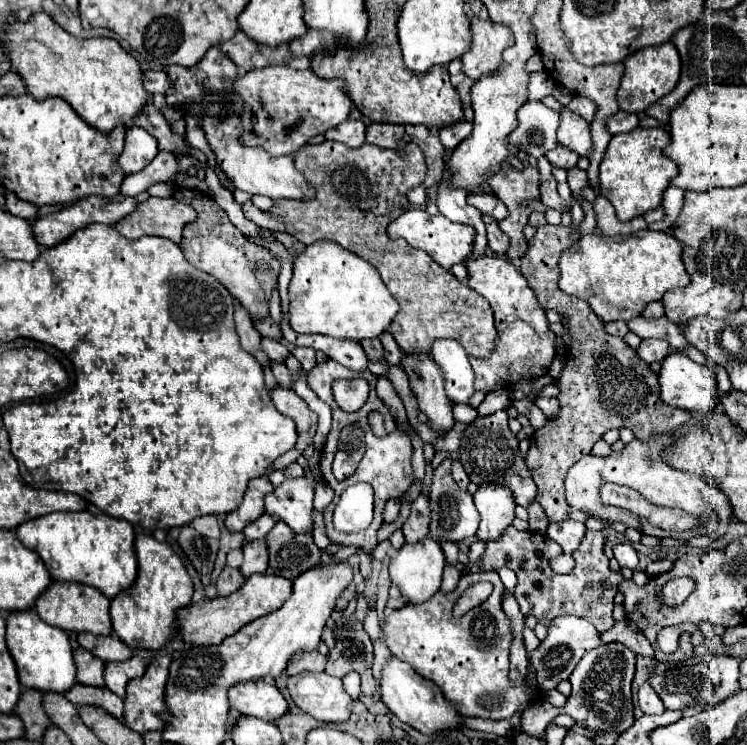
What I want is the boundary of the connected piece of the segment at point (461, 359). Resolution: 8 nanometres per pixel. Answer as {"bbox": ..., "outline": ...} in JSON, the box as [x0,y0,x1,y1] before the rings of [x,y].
{"bbox":[431,339,475,403],"outline":[[[437,339],[431,345],[431,357],[443,371],[447,397],[453,403],[467,403],[475,391],[475,375],[463,345],[455,339]]]}

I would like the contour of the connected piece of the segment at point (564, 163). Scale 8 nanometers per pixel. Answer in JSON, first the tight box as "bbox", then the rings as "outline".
{"bbox":[547,147,579,169],"outline":[[[555,147],[551,149],[547,155],[551,165],[557,165],[557,167],[565,167],[565,169],[573,169],[579,161],[579,155],[575,155],[575,151],[567,151],[567,147]]]}

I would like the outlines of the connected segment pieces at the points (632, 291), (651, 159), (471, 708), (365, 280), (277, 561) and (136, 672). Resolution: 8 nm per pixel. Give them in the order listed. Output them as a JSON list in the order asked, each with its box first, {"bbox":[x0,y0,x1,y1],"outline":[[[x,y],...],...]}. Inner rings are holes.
[{"bbox":[559,231,689,321],"outline":[[[639,231],[629,237],[583,235],[559,259],[559,287],[567,295],[585,299],[601,321],[629,321],[645,309],[647,303],[659,301],[665,291],[685,287],[689,275],[681,261],[681,241],[665,231]]]},{"bbox":[599,127,679,221],"outline":[[[637,127],[635,131],[629,131],[625,135],[611,137],[601,161],[599,179],[601,179],[603,197],[611,201],[621,221],[635,219],[661,205],[663,191],[669,187],[671,179],[679,173],[679,169],[675,167],[675,161],[663,155],[663,149],[669,143],[671,143],[671,137],[661,127],[655,127],[655,129]]]},{"bbox":[383,571,535,719],"outline":[[[495,571],[485,573],[463,573],[457,589],[451,593],[435,593],[423,603],[409,603],[395,609],[385,617],[383,637],[391,653],[409,663],[421,677],[435,681],[443,691],[445,699],[455,705],[463,717],[481,717],[481,719],[507,719],[511,717],[521,703],[535,701],[535,689],[529,685],[511,687],[509,685],[509,649],[513,641],[513,629],[509,617],[501,609],[503,583]],[[477,581],[493,583],[493,593],[485,603],[465,613],[461,619],[451,617],[451,609],[459,595]],[[505,691],[497,709],[485,709],[479,705],[481,695]]]},{"bbox":[289,241,399,341],"outline":[[[317,241],[313,245],[307,245],[305,251],[295,257],[293,279],[289,283],[289,323],[295,333],[319,333],[337,339],[363,341],[379,337],[383,331],[387,331],[397,311],[399,303],[379,279],[377,269],[355,253],[339,247],[339,243]]]},{"bbox":[267,521,321,581],"outline":[[[277,521],[275,527],[267,533],[267,545],[269,567],[275,575],[293,581],[307,569],[319,565],[321,549],[313,543],[313,537],[291,531],[283,521]]]},{"bbox":[105,655,145,695],"outline":[[[133,655],[127,661],[119,663],[105,663],[105,687],[111,689],[115,695],[125,695],[125,685],[131,679],[137,679],[145,673],[145,661],[139,655]]]}]

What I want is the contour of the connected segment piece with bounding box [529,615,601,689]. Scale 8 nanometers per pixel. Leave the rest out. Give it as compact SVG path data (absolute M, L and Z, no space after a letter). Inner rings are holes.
M557 617L555 621L551 621L547 637L541 641L541 645L529 655L531 667L535 669L537 675L537 685L539 689L553 689L557 687L563 679L569 679L571 671L575 669L575 665L579 663L579 659L601 645L601 637L597 633L597 629L593 627L593 623L589 623L583 617Z

